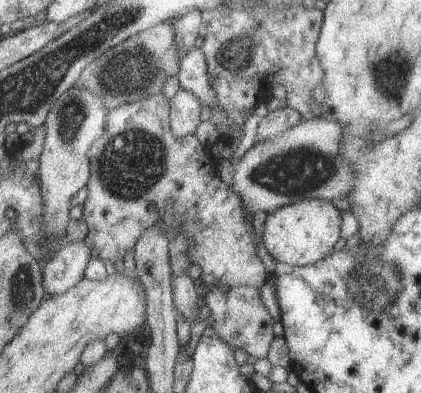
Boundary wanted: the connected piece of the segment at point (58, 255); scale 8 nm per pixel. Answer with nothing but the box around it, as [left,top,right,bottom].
[42,241,92,296]

